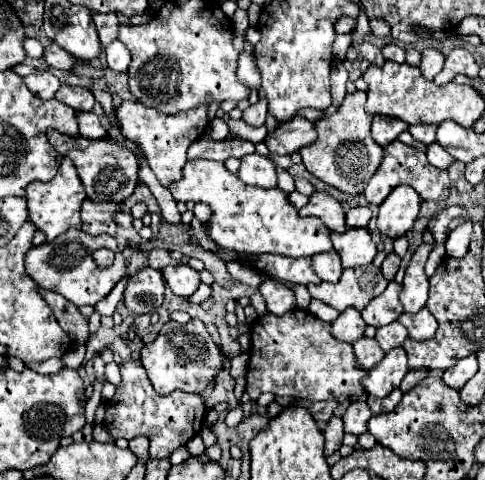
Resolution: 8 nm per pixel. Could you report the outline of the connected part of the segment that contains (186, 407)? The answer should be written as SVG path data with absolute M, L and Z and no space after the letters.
M130 359L130 361L122 363L120 373L122 373L122 383L116 387L116 395L110 399L110 403L106 403L106 419L104 419L104 427L114 439L124 437L130 441L136 435L146 435L150 439L150 457L154 459L154 457L170 457L174 449L186 445L194 435L200 433L200 429L204 425L204 415L206 415L206 405L204 405L202 395L192 395L186 391L158 395L138 359Z

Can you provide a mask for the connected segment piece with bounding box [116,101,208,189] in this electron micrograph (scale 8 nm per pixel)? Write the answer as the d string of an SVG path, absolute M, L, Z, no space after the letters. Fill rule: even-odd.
M122 101L122 105L116 109L116 117L120 121L122 135L142 147L150 169L154 171L162 187L168 189L168 183L174 183L182 175L188 147L192 145L192 141L204 135L204 129L208 125L208 107L194 107L192 111L180 111L180 115L164 115L160 111L144 107L144 103Z

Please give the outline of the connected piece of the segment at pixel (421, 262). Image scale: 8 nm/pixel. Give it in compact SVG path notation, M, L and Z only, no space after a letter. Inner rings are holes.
M422 243L414 251L414 255L406 267L406 275L404 275L404 283L402 283L402 291L400 291L400 301L404 305L404 311L408 311L408 313L416 313L418 309L422 309L426 305L430 283L424 273L424 265L426 265L430 251L432 251L432 245Z

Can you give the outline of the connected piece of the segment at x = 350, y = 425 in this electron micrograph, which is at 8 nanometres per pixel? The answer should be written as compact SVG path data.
M354 401L350 403L350 407L346 409L342 421L344 421L344 431L346 433L354 433L354 435L362 435L366 431L366 423L372 417L368 405L364 401Z

